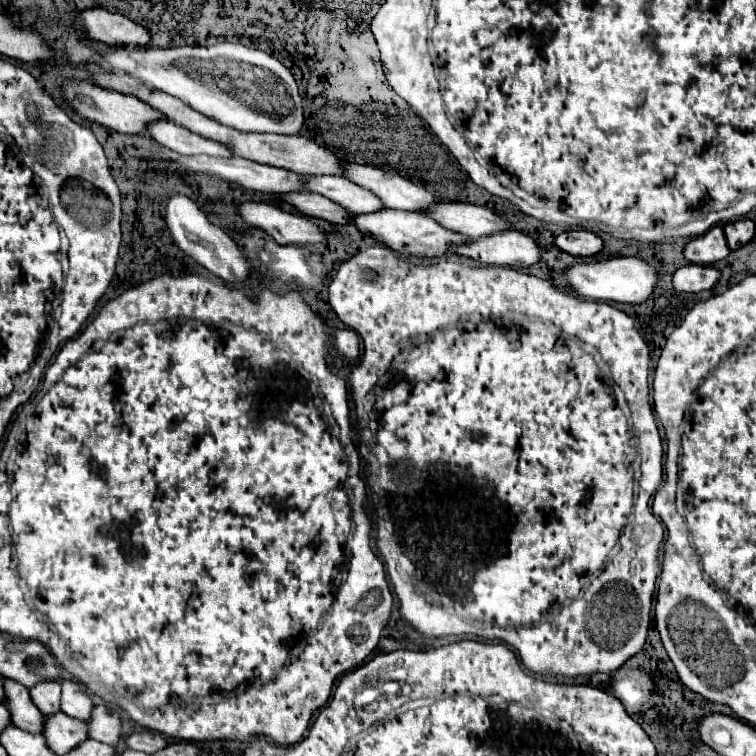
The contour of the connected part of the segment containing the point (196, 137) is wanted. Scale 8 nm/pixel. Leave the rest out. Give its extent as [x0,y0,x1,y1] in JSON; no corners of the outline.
[147,120,233,158]

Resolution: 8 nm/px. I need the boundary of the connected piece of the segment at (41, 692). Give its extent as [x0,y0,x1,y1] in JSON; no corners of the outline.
[29,680,61,716]

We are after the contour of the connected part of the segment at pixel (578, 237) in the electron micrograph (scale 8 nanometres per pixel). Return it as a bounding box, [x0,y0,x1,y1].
[555,230,603,258]

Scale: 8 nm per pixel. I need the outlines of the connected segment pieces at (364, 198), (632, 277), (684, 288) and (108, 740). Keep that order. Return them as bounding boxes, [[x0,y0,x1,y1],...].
[[307,176,385,214],[565,256,659,304],[673,264,721,292],[89,706,121,746]]

